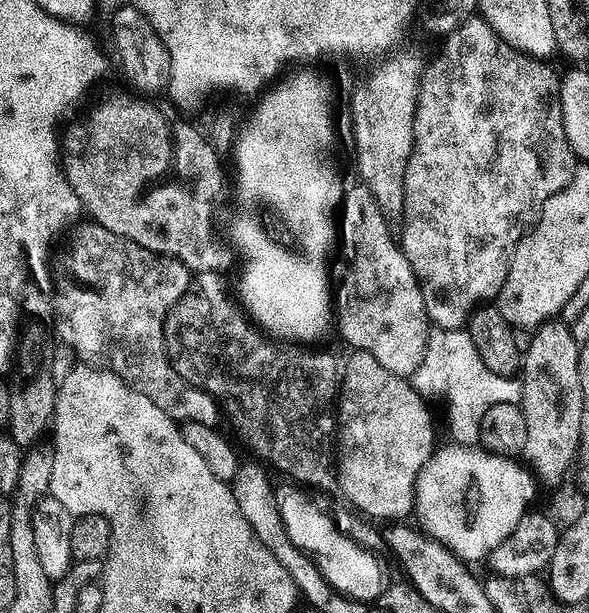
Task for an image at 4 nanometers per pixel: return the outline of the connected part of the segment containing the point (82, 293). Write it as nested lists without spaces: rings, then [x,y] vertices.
[[[85,220],[82,226],[77,226],[69,234],[69,251],[65,254],[65,279],[59,282],[59,293],[55,298],[55,323],[57,322],[56,333],[66,338],[79,353],[82,359],[88,360],[93,364],[104,364],[113,373],[121,377],[125,383],[131,388],[135,388],[135,392],[143,392],[143,396],[147,396],[147,400],[151,400],[151,404],[159,404],[159,408],[163,408],[163,412],[167,412],[167,416],[181,422],[199,422],[208,426],[217,426],[219,420],[219,407],[217,402],[205,390],[200,390],[197,386],[193,386],[187,380],[183,380],[183,376],[179,376],[179,372],[175,372],[173,365],[169,363],[169,357],[165,351],[165,317],[167,312],[175,303],[180,300],[186,292],[189,291],[189,283],[191,281],[191,271],[185,267],[177,256],[168,254],[158,254],[155,251],[148,250],[139,244],[130,241],[123,235],[108,230],[94,220]]]

